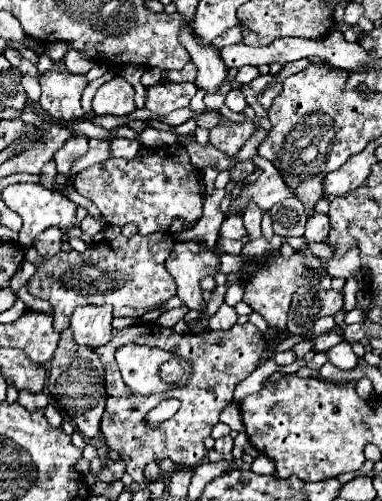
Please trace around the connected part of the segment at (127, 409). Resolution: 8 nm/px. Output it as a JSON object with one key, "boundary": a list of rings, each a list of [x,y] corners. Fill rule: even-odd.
{"boundary":[[[135,324],[123,330],[113,330],[113,338],[109,344],[99,346],[95,350],[101,358],[101,364],[105,368],[105,392],[107,392],[107,404],[101,420],[101,432],[105,436],[105,444],[109,450],[119,452],[119,456],[125,460],[125,472],[137,482],[145,484],[143,468],[161,458],[169,458],[179,466],[197,466],[201,458],[207,454],[203,440],[211,434],[211,428],[219,422],[219,414],[225,406],[233,402],[233,390],[235,386],[245,380],[259,364],[261,354],[265,352],[265,342],[261,338],[261,332],[253,324],[235,324],[229,330],[207,330],[203,334],[177,334],[171,328],[163,328],[159,324]],[[123,344],[147,344],[165,348],[169,352],[175,352],[177,356],[191,362],[193,372],[183,388],[167,390],[161,394],[135,394],[131,392],[119,374],[119,366],[115,364],[115,350]],[[177,398],[181,402],[179,412],[161,422],[157,428],[145,426],[147,412],[153,410],[161,400]]]}

